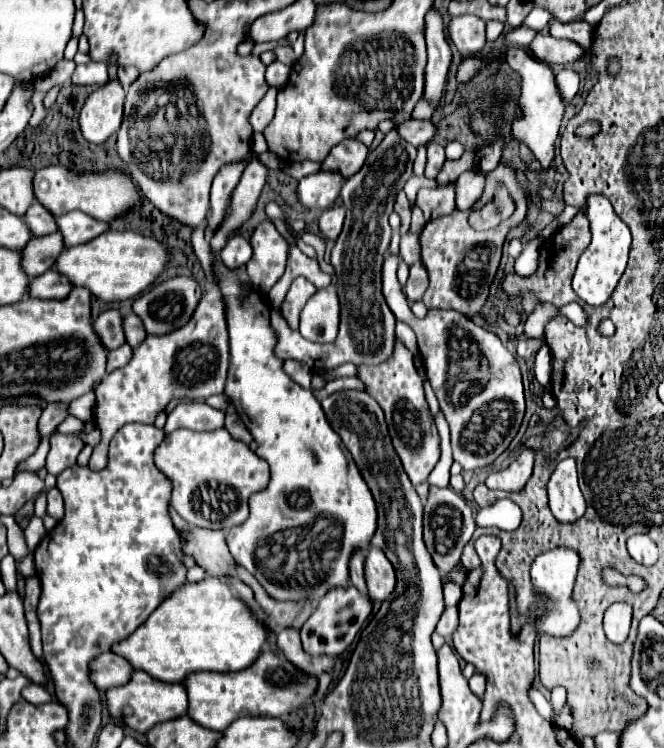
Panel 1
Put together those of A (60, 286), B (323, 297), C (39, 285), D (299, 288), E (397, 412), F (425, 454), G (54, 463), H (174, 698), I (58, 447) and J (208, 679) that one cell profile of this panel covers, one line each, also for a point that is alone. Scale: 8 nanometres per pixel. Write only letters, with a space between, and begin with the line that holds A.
A C
B
D
E F
G I
H
J

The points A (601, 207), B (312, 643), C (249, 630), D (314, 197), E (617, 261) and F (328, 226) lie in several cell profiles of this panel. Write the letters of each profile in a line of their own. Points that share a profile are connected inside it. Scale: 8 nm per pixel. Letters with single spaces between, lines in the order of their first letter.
A E
B
C
D
F

